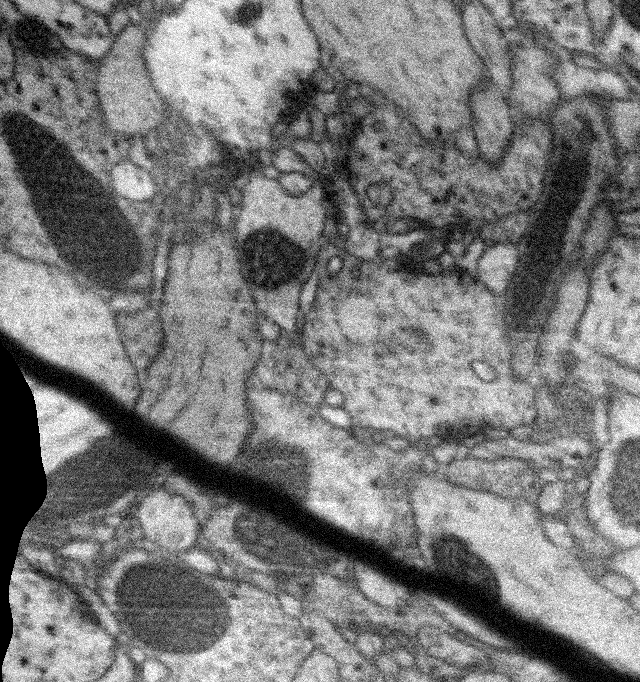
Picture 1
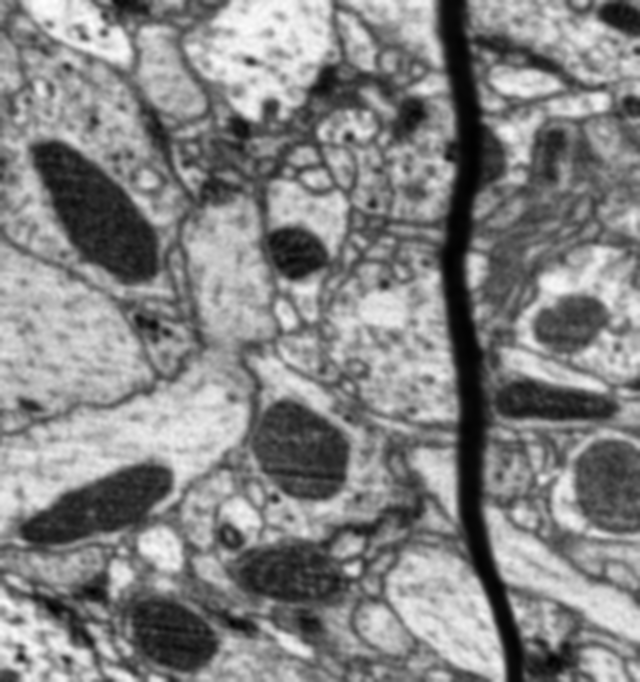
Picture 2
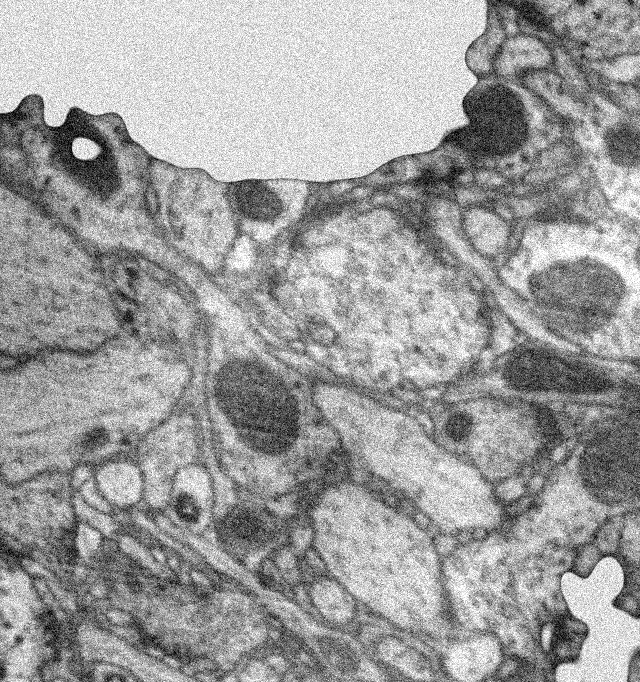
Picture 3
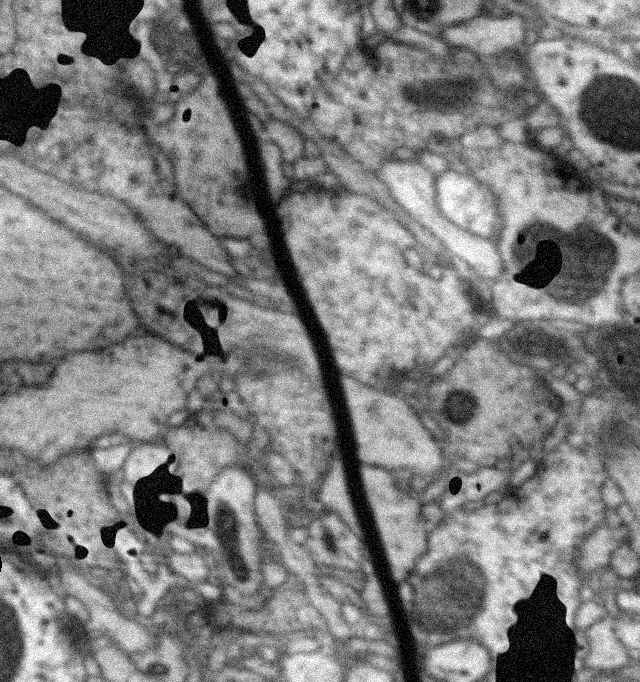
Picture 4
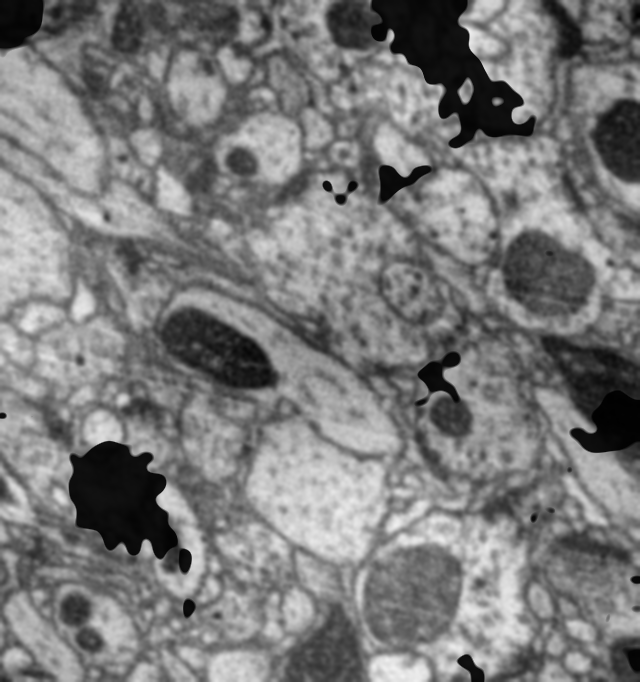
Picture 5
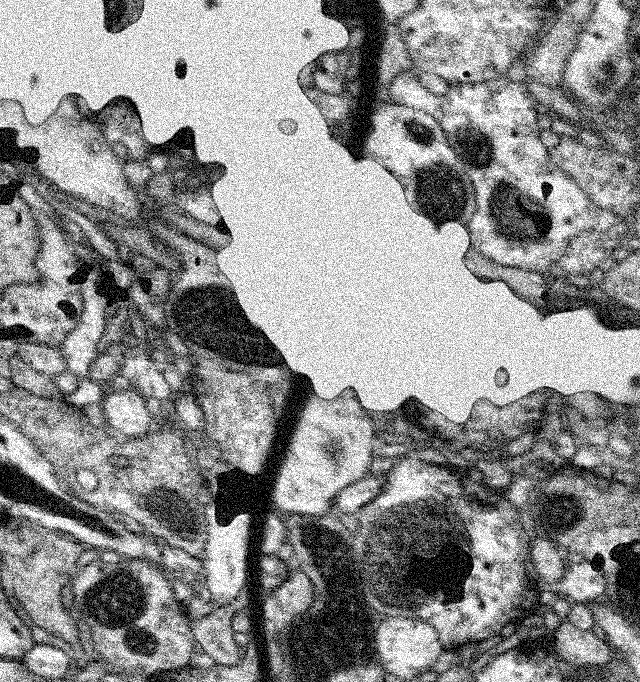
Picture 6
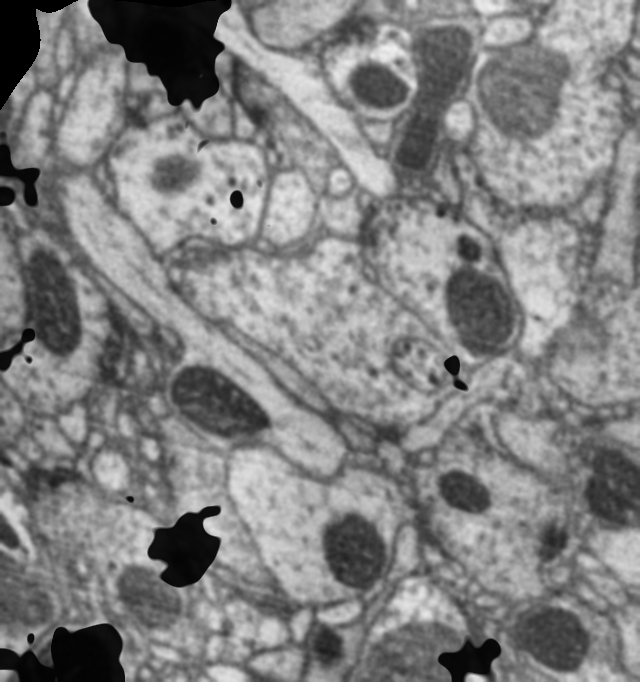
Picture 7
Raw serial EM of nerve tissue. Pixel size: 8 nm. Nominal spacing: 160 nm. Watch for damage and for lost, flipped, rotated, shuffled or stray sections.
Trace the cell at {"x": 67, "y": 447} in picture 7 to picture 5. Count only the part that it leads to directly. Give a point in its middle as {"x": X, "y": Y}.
{"x": 18, "y": 348}

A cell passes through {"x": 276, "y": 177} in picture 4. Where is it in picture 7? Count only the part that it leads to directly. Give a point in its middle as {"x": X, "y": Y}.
{"x": 291, "y": 204}

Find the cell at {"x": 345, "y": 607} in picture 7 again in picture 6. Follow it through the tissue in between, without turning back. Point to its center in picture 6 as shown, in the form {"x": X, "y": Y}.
{"x": 355, "y": 495}

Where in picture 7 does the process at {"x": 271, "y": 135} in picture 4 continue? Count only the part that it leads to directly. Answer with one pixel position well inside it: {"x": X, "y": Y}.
{"x": 343, "y": 217}

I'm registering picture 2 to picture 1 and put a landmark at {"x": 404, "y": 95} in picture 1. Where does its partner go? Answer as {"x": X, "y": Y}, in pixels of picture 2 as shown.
{"x": 443, "y": 96}

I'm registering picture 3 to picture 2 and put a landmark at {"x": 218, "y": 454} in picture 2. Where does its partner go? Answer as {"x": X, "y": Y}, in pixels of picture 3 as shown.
{"x": 181, "y": 403}

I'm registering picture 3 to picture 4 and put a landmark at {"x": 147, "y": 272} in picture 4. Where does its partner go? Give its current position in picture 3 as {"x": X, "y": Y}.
{"x": 126, "y": 281}

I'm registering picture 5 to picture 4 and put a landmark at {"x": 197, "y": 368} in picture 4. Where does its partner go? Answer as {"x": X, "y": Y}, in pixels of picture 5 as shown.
{"x": 152, "y": 346}

